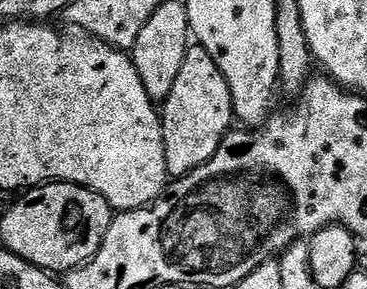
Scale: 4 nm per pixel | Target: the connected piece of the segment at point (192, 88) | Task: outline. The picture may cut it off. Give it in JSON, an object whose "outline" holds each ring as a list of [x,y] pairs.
{"outline":[[[190,45],[187,56],[183,56],[183,68],[171,87],[171,96],[160,107],[163,128],[163,148],[167,156],[167,172],[170,179],[182,178],[195,168],[207,164],[234,125],[231,88],[219,72],[219,64],[207,56],[202,46]]]}

